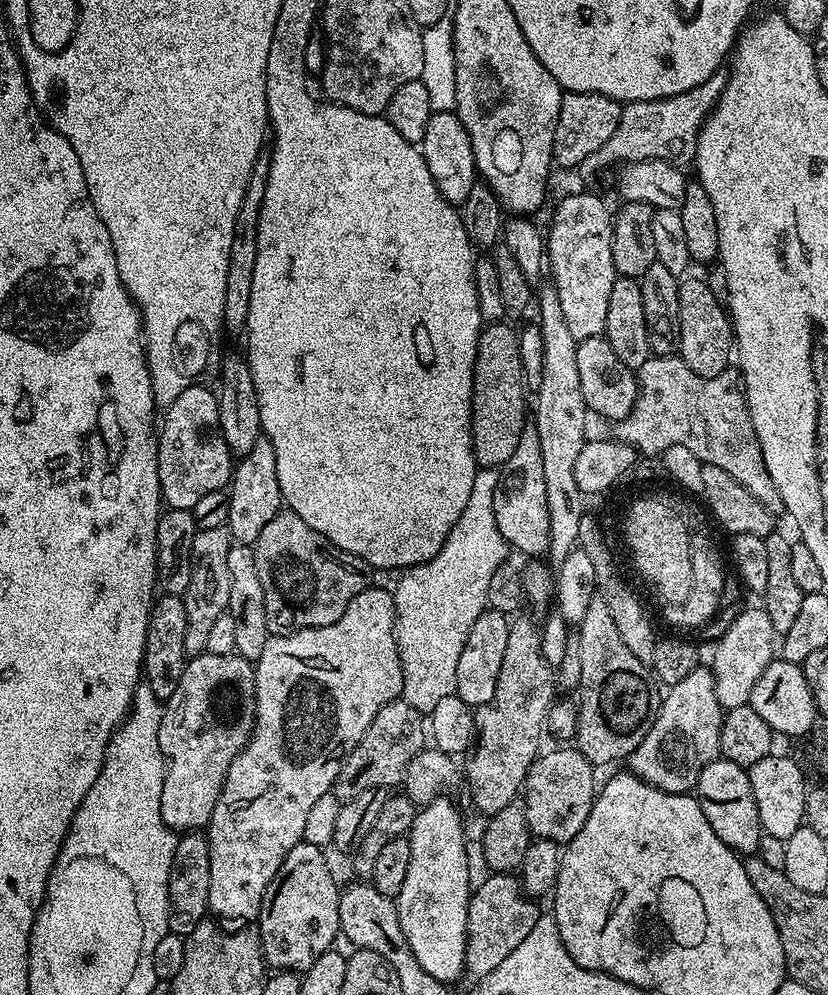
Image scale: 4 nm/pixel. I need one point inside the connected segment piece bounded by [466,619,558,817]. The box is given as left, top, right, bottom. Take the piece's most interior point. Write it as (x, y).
(508, 728)

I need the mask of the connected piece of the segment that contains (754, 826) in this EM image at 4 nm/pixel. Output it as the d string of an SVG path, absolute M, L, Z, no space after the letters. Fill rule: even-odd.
M723 758L710 762L710 766L698 774L694 795L702 806L702 814L706 814L706 822L714 826L714 834L718 834L726 846L730 846L737 854L759 853L762 829L758 818L758 802L754 802L754 789L750 787L747 768Z

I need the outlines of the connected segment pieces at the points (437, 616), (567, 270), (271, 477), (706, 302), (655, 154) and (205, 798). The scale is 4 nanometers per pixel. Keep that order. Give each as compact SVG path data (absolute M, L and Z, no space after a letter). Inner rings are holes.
M480 468L477 471L474 487L470 489L470 502L466 502L466 510L462 510L462 518L454 522L454 530L450 530L446 542L442 542L442 550L438 550L434 558L401 571L400 581L392 592L396 607L396 641L403 672L402 699L422 714L432 712L434 706L442 702L442 698L455 696L458 658L462 655L462 646L466 646L466 637L478 619L478 614L488 608L486 589L490 587L490 577L494 570L498 570L498 566L509 559L510 549L494 518L494 490L498 486L499 477L499 471L494 468Z
M572 192L569 196L564 196L560 201L556 204L556 214L552 218L552 225L549 226L548 232L546 228L546 264L550 269L550 276L552 272L552 280L550 280L551 287L556 289L556 293L558 294L558 302L562 302L562 314L566 316L566 327L570 329L570 334L574 334L574 338L577 342L585 340L586 338L594 338L595 336L603 336L604 335L604 327L606 326L606 310L610 307L610 290L614 290L614 282L616 281L616 267L614 266L614 254L612 253L612 222L614 219L613 209L610 207L608 209L608 204L603 200L600 196L595 196L592 192Z
M261 438L254 442L250 454L239 457L232 469L230 487L227 489L230 498L230 514L228 515L228 535L237 544L253 545L262 534L262 529L274 518L274 514L282 511L284 499L278 486L278 465L274 458L274 446Z
M688 274L679 281L678 304L681 306L681 330L678 355L702 378L714 378L729 371L728 359L734 356L734 333L729 309L710 290L707 279Z
M721 70L710 74L702 86L686 90L682 94L667 96L661 100L634 100L622 107L622 118L618 118L618 130L610 134L610 142L602 146L582 165L583 171L596 172L611 164L623 166L635 160L668 160L674 167L684 170L695 161L700 127L716 107L718 98L728 81L728 72Z
M203 651L191 657L182 670L182 678L174 694L164 704L162 722L158 726L158 742L166 761L162 782L162 818L177 834L207 829L214 806L222 794L230 762L247 746L256 721L256 669L253 661L230 654Z

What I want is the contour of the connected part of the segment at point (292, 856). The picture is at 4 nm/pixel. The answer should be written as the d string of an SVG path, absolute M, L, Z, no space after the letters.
M303 842L296 844L294 850L286 854L282 866L278 866L278 874L274 874L270 886L266 886L266 894L262 898L258 917L258 931L260 944L264 948L264 959L271 967L273 964L273 969L303 974L318 957L329 952L335 945L332 943L335 942L336 936L338 940L341 935L338 914L341 889L336 888L336 880L328 869L328 860L324 855L325 849L313 844Z

